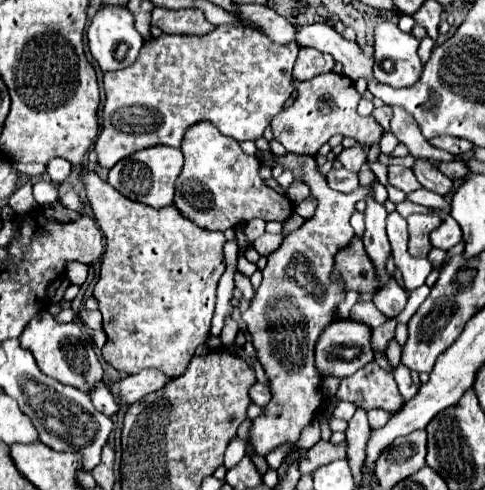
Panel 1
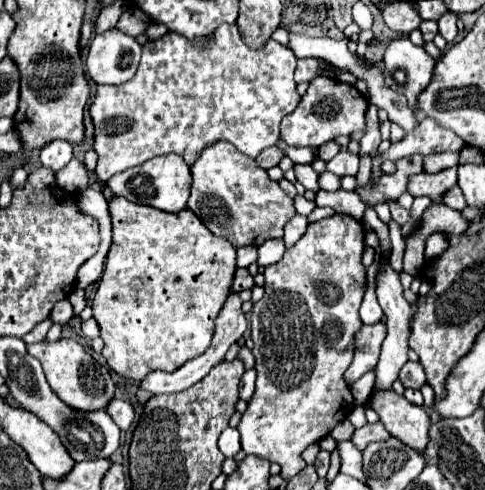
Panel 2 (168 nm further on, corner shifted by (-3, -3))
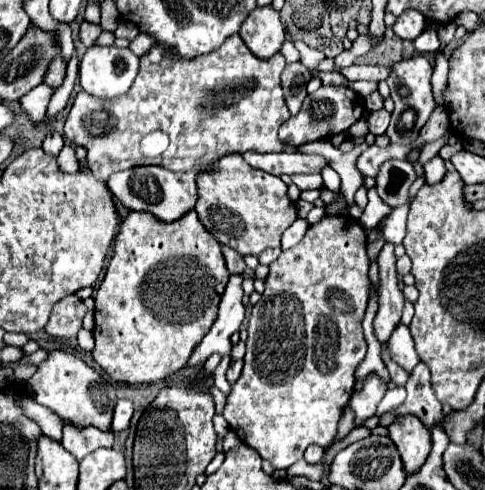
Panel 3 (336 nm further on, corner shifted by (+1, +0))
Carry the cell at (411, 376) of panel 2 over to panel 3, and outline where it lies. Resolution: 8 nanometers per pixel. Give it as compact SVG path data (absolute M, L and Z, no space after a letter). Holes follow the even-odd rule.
M383 350L383 360L385 360L385 364L387 364L389 372L391 372L391 382L395 382L397 386L403 386L403 384L407 382L407 372L405 372L401 366L397 366L397 364L387 356L385 350Z

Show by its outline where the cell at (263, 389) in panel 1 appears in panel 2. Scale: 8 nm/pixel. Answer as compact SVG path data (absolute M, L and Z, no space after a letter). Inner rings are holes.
M247 369L247 373L241 379L241 389L239 389L239 395L241 395L243 401L249 401L251 393L255 391L255 379L257 379L255 369Z

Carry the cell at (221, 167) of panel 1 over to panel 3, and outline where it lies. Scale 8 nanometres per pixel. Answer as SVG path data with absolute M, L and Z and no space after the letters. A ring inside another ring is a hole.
M241 154L223 156L217 172L197 176L199 200L195 212L213 238L239 254L259 256L265 248L279 248L281 234L297 220L297 206L287 196L287 184L273 174L251 168Z

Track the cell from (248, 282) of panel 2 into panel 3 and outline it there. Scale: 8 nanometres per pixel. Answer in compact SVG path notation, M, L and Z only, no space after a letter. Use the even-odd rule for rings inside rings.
M221 244L221 250L223 250L223 256L225 256L225 262L227 262L227 270L231 274L241 274L245 270L245 260L239 252L235 252L233 248L227 248Z

